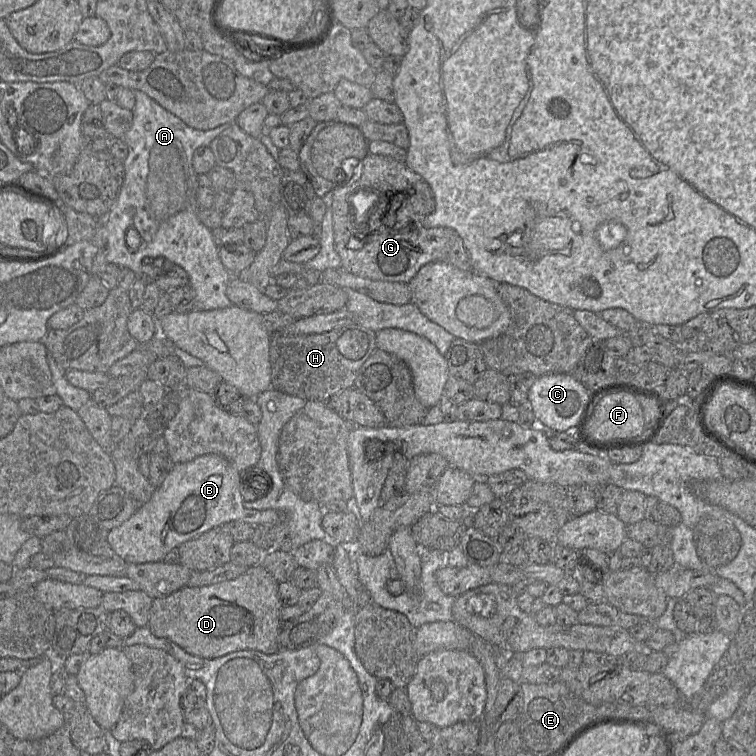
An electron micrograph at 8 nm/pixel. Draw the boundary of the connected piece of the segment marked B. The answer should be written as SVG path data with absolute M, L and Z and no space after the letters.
M205 454L185 463L173 464L163 483L157 487L148 502L124 523L108 532L108 542L113 551L126 563L162 561L164 556L182 543L193 539L215 527L229 522L244 522L251 525L274 526L281 520L281 514L273 509L246 509L240 494L241 472L222 456Z

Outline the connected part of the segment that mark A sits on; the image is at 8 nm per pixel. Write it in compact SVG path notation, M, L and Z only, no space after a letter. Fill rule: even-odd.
M133 90L133 94L135 96L135 105L132 110L133 113L133 121L131 128L124 134L122 137L128 148L128 155L126 159L123 161L124 165L124 179L118 193L117 199L113 204L112 208L108 212L107 216L104 218L104 225L107 228L107 244L106 244L106 259L108 263L117 264L120 267L127 267L131 269L134 273L136 273L137 277L141 275L141 266L142 261L145 258L156 258L163 257L178 266L182 267L189 276L189 286L193 289L196 297L196 309L200 310L214 310L230 307L232 302L227 297L227 287L232 279L232 274L225 268L221 259L219 257L219 246L215 243L214 237L212 235L212 230L206 227L198 218L199 205L197 203L197 190L198 180L197 175L193 168L193 154L194 151L199 147L209 147L211 141L223 130L228 128L231 123L225 123L216 128L209 130L199 130L192 128L185 124L180 118L164 109L161 105L159 105L156 101L146 95L144 92L140 90ZM129 228L134 228L143 238L143 245L137 251L130 251L126 244L126 232Z

